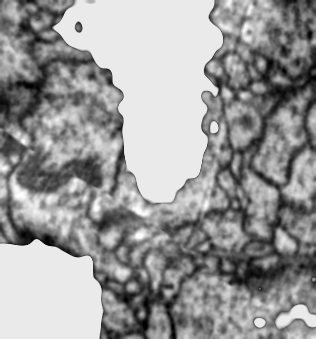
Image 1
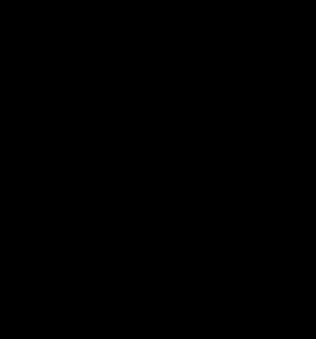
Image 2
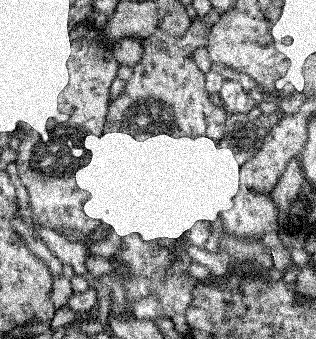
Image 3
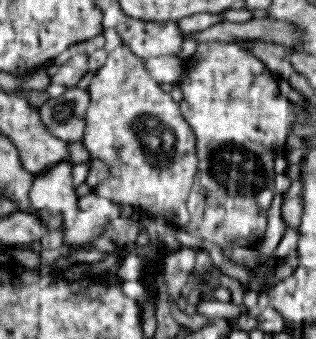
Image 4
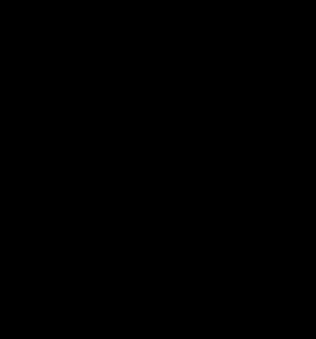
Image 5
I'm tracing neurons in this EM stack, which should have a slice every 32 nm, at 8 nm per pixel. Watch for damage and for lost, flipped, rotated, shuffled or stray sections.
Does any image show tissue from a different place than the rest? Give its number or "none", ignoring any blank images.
none

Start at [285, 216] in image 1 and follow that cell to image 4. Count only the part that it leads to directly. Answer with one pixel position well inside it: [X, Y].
[21, 229]

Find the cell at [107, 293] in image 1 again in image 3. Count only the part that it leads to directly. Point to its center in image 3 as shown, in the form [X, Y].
[141, 337]

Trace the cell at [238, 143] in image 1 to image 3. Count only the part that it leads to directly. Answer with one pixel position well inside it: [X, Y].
[243, 137]

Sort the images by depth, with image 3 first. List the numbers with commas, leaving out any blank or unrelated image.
3, 4, 1

